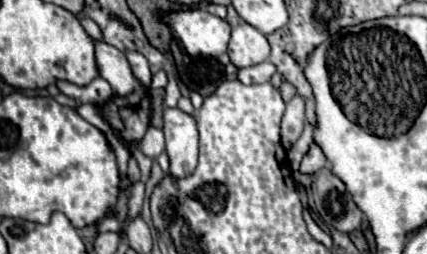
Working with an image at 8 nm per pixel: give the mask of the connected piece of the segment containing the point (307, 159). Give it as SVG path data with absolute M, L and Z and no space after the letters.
M311 145L311 149L309 149L309 153L303 157L303 161L301 161L301 173L303 175L313 175L315 171L319 171L319 169L323 169L325 167L325 155L323 155L323 151L317 147L317 145Z

